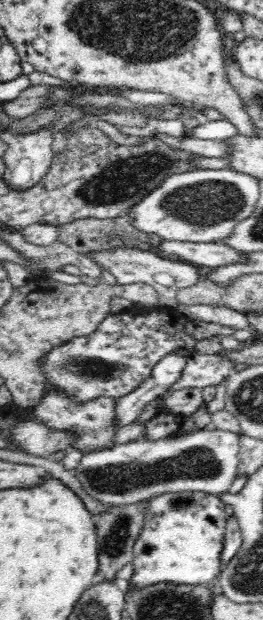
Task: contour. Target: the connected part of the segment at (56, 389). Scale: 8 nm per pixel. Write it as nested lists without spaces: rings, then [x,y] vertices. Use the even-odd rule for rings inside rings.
[[[159,306],[150,310],[147,314],[132,316],[126,312],[111,313],[98,326],[98,329],[90,336],[80,336],[69,342],[55,347],[48,355],[41,359],[40,373],[44,375],[44,396],[50,394],[63,394],[71,398],[76,405],[86,401],[110,398],[117,402],[120,398],[136,392],[151,375],[154,366],[164,356],[177,356],[190,358],[195,353],[196,343],[199,341],[188,334],[186,323],[190,322],[185,314],[174,307]]]

